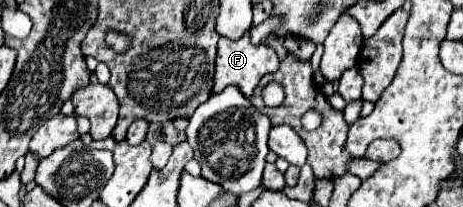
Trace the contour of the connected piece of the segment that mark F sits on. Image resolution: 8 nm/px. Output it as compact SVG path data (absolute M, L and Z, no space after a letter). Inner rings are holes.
M245 32L239 40L227 40L227 38L219 38L219 46L217 46L217 68L215 68L215 84L213 84L213 92L221 92L223 88L227 88L229 84L237 84L241 88L241 92L249 98L255 90L255 86L259 84L261 76L265 76L267 72L275 72L279 68L279 56L273 48L269 46L255 46L249 40L249 32Z

